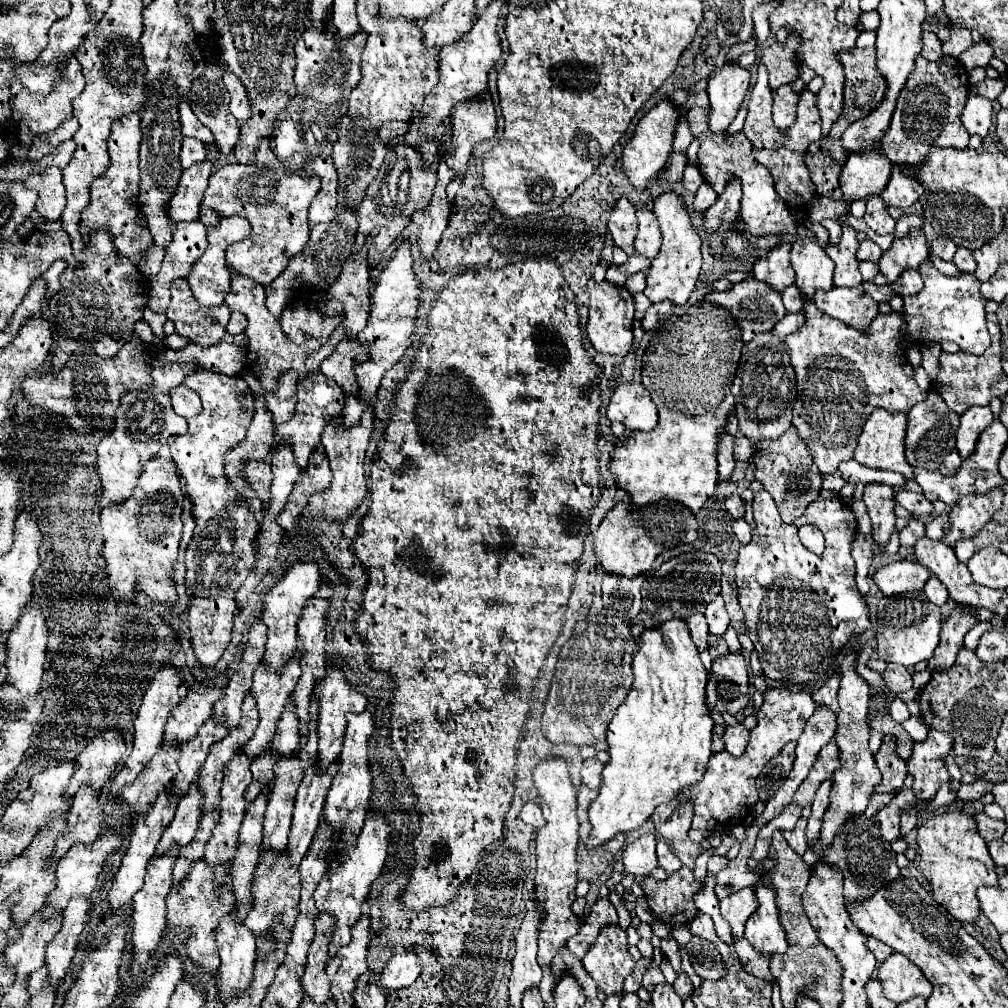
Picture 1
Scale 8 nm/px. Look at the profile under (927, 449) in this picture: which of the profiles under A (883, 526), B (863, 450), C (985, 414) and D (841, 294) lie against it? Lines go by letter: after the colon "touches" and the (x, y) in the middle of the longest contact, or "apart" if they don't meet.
A: apart
B: touches (904, 444)
C: touches (955, 431)
D: apart

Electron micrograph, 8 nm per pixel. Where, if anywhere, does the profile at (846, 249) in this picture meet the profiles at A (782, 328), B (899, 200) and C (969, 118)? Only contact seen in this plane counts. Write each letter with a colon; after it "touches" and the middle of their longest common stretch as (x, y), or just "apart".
A: apart
B: apart
C: apart

